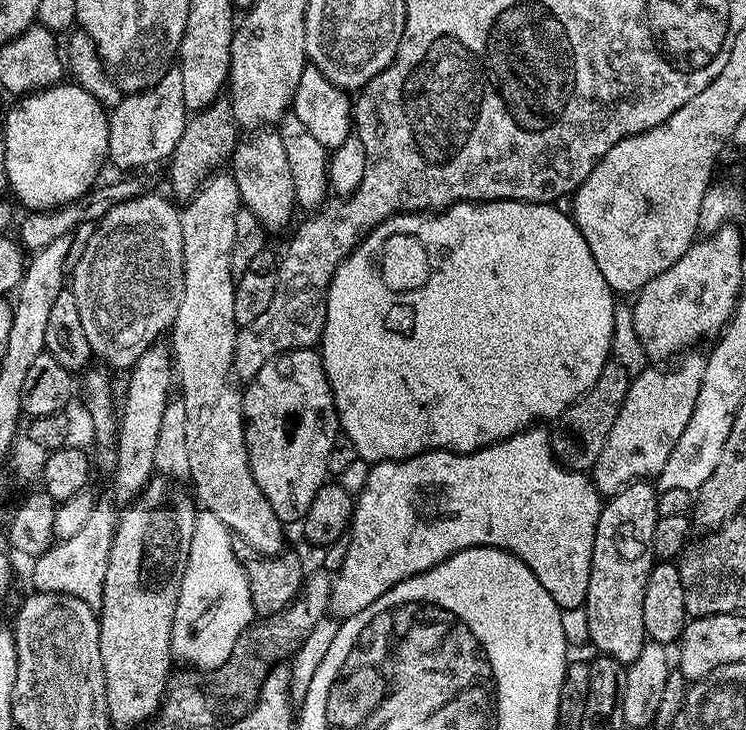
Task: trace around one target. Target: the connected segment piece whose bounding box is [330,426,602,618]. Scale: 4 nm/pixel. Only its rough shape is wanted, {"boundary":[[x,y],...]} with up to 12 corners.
{"boundary":[[525,428],[367,470],[347,618],[467,548],[583,608],[602,497]]}

